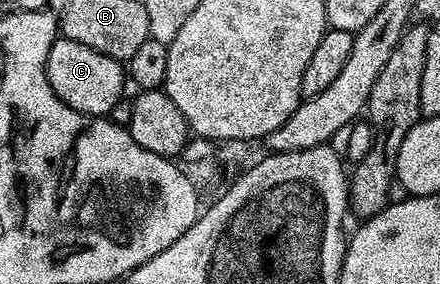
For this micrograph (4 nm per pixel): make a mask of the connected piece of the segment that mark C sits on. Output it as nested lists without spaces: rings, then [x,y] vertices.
[[[56,38],[49,49],[47,76],[53,93],[57,93],[57,97],[61,97],[65,105],[77,109],[83,115],[107,117],[113,105],[117,105],[124,98],[124,64],[105,53],[97,53],[97,49],[89,49],[89,45],[81,45],[81,41]]]

